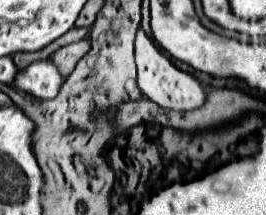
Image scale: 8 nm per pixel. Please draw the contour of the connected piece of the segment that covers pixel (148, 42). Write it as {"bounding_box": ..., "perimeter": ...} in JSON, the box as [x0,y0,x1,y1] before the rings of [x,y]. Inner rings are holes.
{"bounding_box":[134,28,206,112],"perimeter":[[[142,28],[136,30],[136,40],[134,40],[134,54],[136,54],[136,70],[138,70],[138,88],[142,90],[142,94],[152,100],[154,104],[158,104],[160,108],[166,110],[178,110],[178,112],[188,112],[188,110],[196,110],[206,102],[206,92],[204,86],[190,76],[188,72],[178,70],[152,42],[152,38],[146,36],[146,32]]]}

